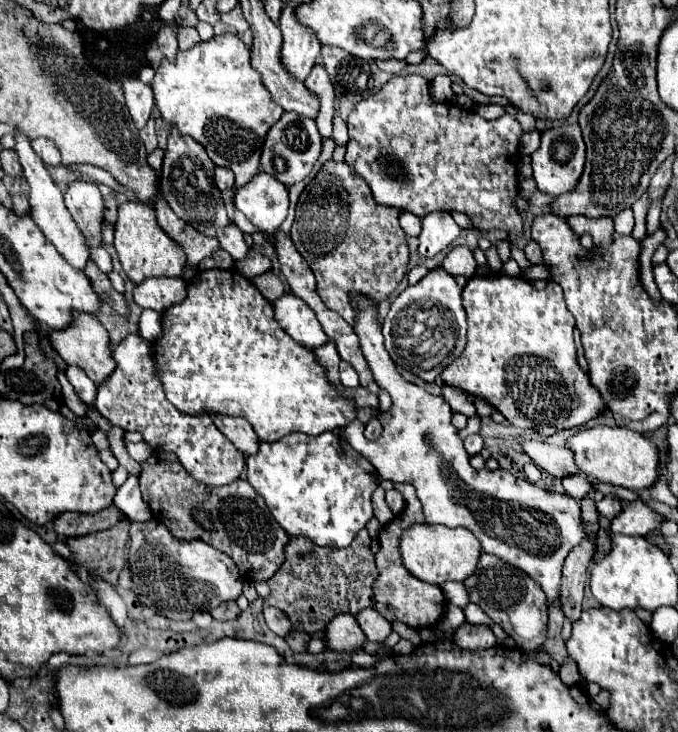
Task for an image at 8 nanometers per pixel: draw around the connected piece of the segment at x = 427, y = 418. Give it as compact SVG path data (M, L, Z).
M353 295L353 305L359 309L353 329L359 337L363 357L367 359L377 385L391 393L393 407L381 415L383 433L377 441L365 439L365 425L361 421L347 425L343 429L343 437L375 467L381 479L411 483L417 489L427 523L463 525L471 529L481 541L485 553L497 555L505 563L513 563L515 567L527 571L531 579L543 587L549 603L553 603L559 597L561 567L567 553L571 547L581 543L581 539L595 537L597 525L581 523L581 503L569 495L545 491L505 469L473 469L469 465L463 439L451 425L453 411L449 403L443 397L431 395L405 381L395 369L395 363L383 345L377 303L365 299L363 295Z

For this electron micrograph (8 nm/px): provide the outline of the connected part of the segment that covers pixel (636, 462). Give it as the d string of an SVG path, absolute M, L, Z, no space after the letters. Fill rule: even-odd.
M599 425L571 437L567 441L567 447L575 451L575 463L579 471L587 473L589 477L601 483L625 487L631 491L641 491L641 489L649 489L657 481L659 449L653 441L649 441L645 435L637 431L629 431L625 427Z

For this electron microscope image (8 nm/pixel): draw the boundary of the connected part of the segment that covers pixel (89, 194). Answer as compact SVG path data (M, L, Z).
M75 179L65 191L65 205L79 225L89 247L99 247L102 242L101 217L103 217L103 197L97 183Z

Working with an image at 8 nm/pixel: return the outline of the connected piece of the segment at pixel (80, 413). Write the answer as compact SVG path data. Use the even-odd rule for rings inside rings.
M59 371L59 383L63 387L63 397L65 397L65 405L77 415L77 417L87 417L87 405L83 405L79 401L79 395L73 391L73 385L67 381L67 377L63 375L63 371Z

